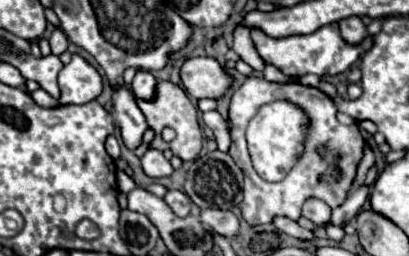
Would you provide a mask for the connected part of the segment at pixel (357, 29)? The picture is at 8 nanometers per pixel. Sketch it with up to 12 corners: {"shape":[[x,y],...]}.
{"shape":[[357,16],[339,22],[341,38],[349,44],[361,44],[367,28]]}

